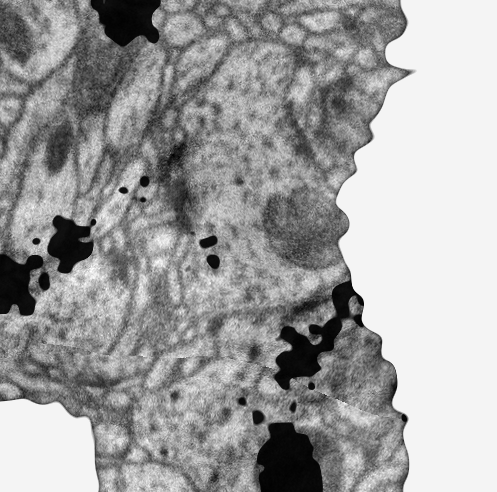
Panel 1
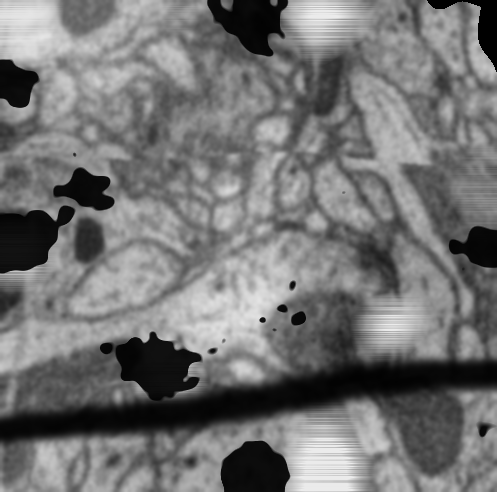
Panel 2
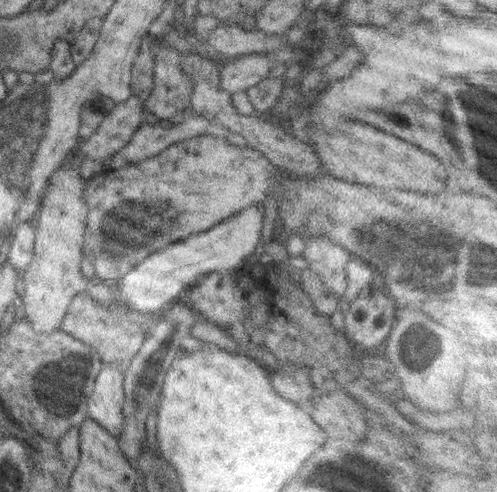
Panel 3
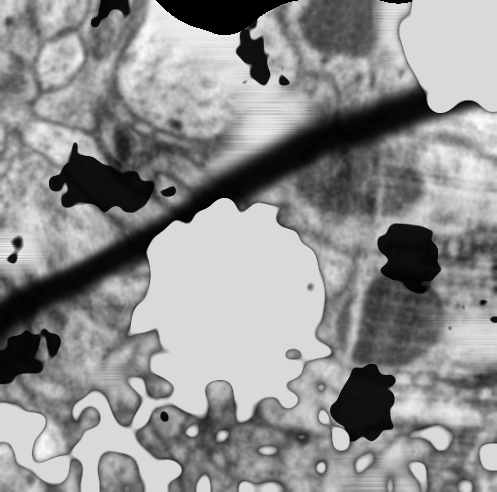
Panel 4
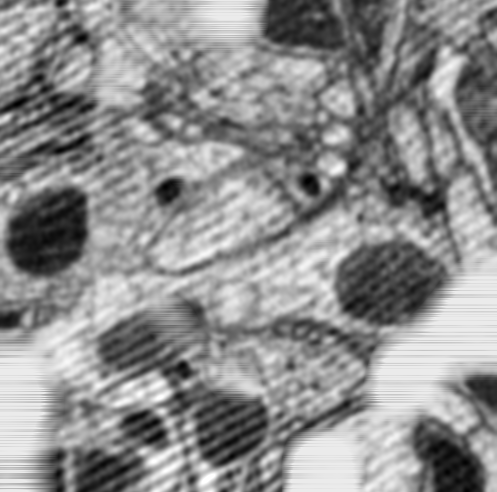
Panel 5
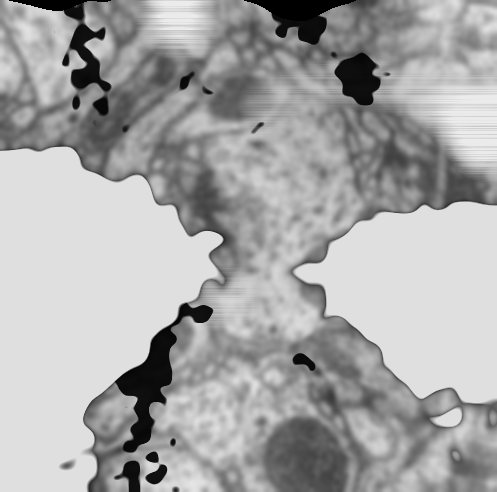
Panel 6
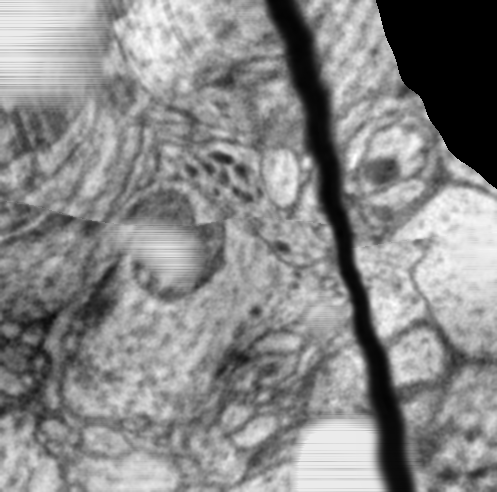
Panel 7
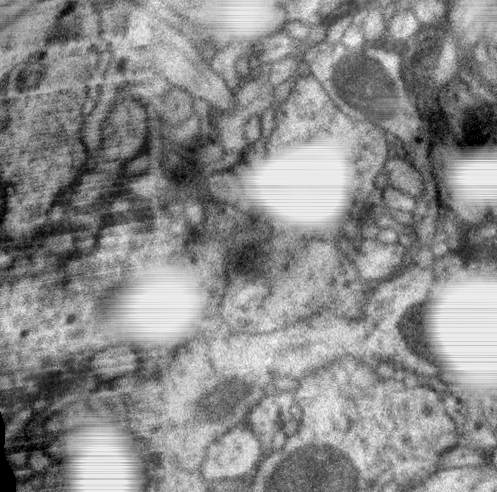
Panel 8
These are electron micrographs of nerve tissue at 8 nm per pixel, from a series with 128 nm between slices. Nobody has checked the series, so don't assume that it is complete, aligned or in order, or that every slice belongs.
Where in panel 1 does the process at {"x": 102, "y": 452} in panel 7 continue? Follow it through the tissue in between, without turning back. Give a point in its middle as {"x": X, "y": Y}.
{"x": 194, "y": 67}

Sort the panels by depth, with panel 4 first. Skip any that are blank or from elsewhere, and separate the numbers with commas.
4, 3, 2, 5, 8, 6, 1, 7

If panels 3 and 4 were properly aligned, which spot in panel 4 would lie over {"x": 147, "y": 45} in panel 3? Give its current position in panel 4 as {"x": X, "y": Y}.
{"x": 41, "y": 382}

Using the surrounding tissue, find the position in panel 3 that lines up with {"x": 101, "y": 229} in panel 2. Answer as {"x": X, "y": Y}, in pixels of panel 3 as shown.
{"x": 372, "y": 104}

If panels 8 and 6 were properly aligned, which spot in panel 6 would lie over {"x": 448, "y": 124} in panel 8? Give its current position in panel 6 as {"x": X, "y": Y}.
{"x": 135, "y": 129}

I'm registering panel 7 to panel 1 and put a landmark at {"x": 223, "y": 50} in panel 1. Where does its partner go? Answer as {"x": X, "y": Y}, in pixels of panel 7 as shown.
{"x": 66, "y": 414}

